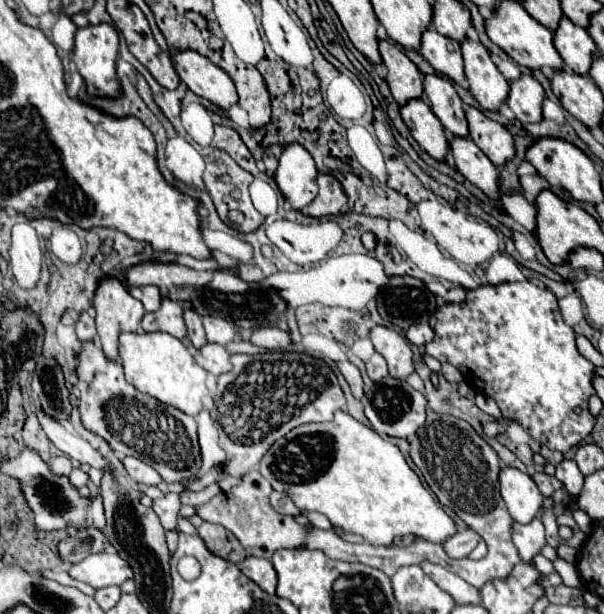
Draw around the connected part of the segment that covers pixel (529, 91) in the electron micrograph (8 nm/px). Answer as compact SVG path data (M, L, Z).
M521 75L519 79L509 81L509 89L507 105L515 117L523 123L541 121L541 105L545 99L541 83L533 75Z

